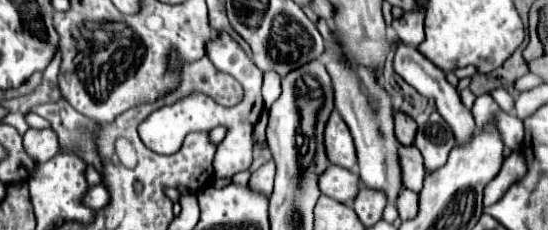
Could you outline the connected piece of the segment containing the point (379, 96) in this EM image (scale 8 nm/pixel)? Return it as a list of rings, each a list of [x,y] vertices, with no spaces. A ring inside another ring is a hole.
[[[323,18],[317,20],[317,30],[321,32],[325,46],[327,46],[327,72],[331,74],[333,80],[333,90],[335,90],[335,108],[345,120],[345,124],[351,130],[351,136],[355,140],[355,150],[357,150],[357,166],[359,166],[359,178],[367,188],[383,190],[393,204],[397,200],[397,194],[401,192],[401,168],[399,168],[399,142],[393,134],[393,106],[391,98],[385,90],[381,90],[379,82],[367,68],[349,68],[343,58],[339,48],[335,46],[335,38]]]

